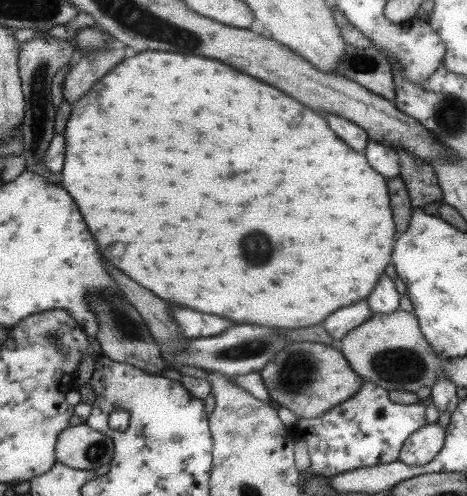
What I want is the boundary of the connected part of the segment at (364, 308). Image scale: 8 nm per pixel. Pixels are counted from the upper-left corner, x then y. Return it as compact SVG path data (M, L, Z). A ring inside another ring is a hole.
M356 302L356 306L348 306L344 310L336 310L328 322L324 322L324 330L334 339L344 339L350 330L367 322L373 313L366 302Z

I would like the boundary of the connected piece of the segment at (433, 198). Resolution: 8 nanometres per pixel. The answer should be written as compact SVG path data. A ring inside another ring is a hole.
M404 149L395 151L399 153L400 178L407 186L412 210L432 202L443 202L443 190L433 166Z

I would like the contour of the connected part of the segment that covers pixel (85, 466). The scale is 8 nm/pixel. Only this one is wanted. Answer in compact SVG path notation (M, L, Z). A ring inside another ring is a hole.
M84 423L69 426L59 435L55 458L76 470L94 471L103 464L110 463L114 452L114 440Z

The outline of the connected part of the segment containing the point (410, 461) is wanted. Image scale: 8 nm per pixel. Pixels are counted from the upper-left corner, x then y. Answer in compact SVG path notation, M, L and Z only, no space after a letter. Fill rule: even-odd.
M438 422L427 423L407 439L406 445L400 450L398 461L408 466L422 466L432 462L443 447L446 434Z

